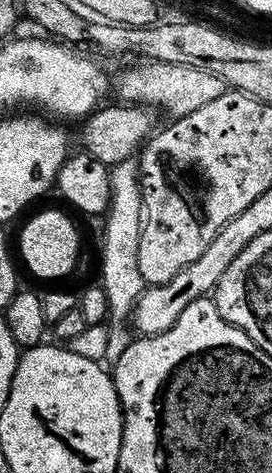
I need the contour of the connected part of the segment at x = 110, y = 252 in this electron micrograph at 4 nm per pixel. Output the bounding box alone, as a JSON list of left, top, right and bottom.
[100,161,147,364]

